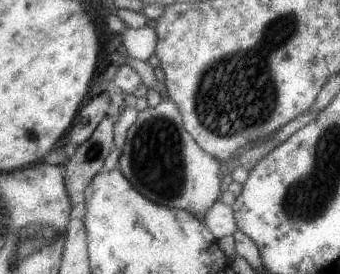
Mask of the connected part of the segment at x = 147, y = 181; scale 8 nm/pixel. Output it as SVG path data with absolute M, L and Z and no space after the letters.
M168 98L155 107L145 107L136 114L136 119L126 130L126 136L121 147L122 152L118 160L120 173L130 182L130 185L147 200L177 210L184 210L193 216L203 217L207 209L219 199L223 190L224 179L219 175L219 161L208 155L192 139L192 136L183 128L180 112L176 104Z

